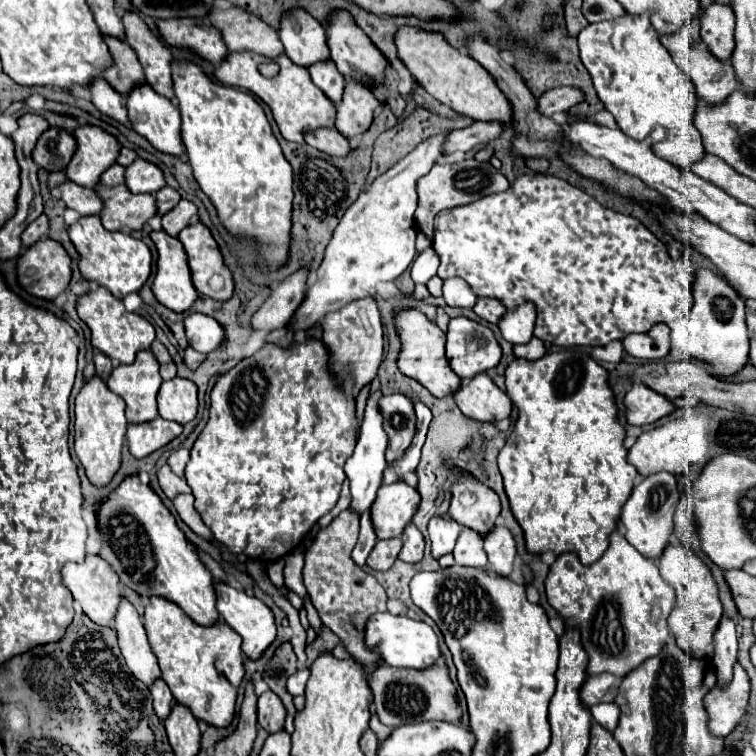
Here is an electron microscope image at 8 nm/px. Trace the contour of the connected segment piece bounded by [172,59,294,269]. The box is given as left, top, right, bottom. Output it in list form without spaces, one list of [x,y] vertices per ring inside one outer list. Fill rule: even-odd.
[[[174,59],[172,61],[172,81],[174,81],[174,93],[176,93],[176,101],[178,101],[178,109],[180,109],[180,115],[182,115],[182,143],[184,143],[184,149],[186,149],[186,157],[194,169],[194,179],[198,181],[200,189],[212,199],[214,207],[218,209],[218,215],[222,219],[222,223],[226,225],[226,229],[234,235],[248,235],[248,237],[254,237],[258,239],[264,247],[262,247],[262,255],[264,255],[264,265],[274,269],[274,267],[280,267],[286,257],[288,257],[288,241],[290,241],[290,213],[292,213],[292,167],[290,163],[284,159],[282,155],[282,149],[280,149],[280,143],[278,139],[272,135],[272,129],[270,129],[270,123],[262,111],[262,107],[258,105],[258,101],[246,93],[246,91],[240,91],[240,89],[234,89],[234,87],[226,87],[226,85],[220,85],[220,83],[214,83],[200,65],[192,63],[192,61],[182,61],[182,59]]]

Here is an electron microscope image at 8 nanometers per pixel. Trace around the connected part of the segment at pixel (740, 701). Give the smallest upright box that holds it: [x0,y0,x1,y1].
[704,663,750,737]

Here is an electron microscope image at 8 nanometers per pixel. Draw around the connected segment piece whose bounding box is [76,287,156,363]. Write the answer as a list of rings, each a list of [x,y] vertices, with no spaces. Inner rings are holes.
[[[92,289],[86,295],[82,295],[78,299],[78,315],[80,319],[90,327],[92,331],[92,345],[96,349],[100,349],[102,353],[106,353],[112,361],[116,363],[132,363],[134,355],[138,351],[150,349],[150,343],[156,339],[156,331],[154,327],[138,313],[130,313],[130,311],[122,311],[126,309],[122,301],[114,299],[110,295],[108,289]]]

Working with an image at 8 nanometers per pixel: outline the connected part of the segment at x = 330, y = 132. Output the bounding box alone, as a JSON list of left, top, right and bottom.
[306,129,352,157]

